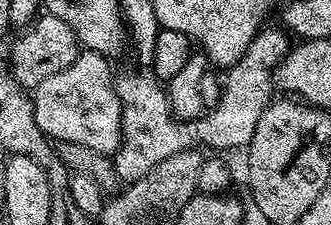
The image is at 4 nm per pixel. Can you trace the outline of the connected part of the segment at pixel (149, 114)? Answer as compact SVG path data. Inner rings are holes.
M260 29L249 48L245 48L245 56L241 56L241 60L237 60L237 64L226 71L227 78L225 74L222 79L221 100L194 121L176 121L171 113L171 101L167 99L166 89L150 73L114 75L115 91L123 105L123 139L119 142L119 149L115 151L113 159L116 171L124 183L130 184L145 177L161 160L177 152L192 149L196 145L195 138L200 142L200 147L212 146L215 149L212 151L215 152L231 150L234 146L243 148L250 143L261 112L273 100L271 90L273 91L275 69L289 49L289 34L286 29L267 29Z

